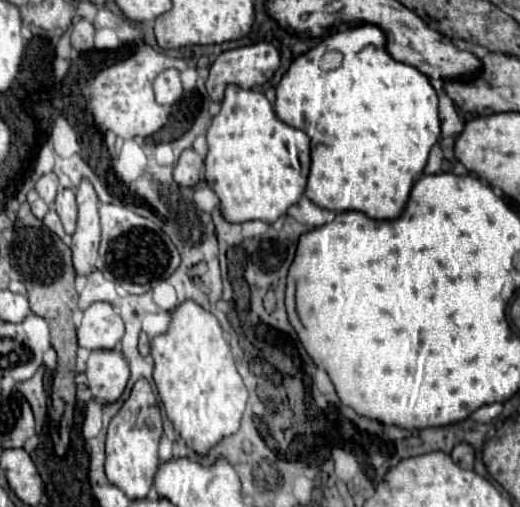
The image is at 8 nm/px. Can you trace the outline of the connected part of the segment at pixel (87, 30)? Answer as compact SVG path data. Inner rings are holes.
M81 19L73 25L71 45L77 51L89 51L89 49L93 49L93 35L95 35L95 27L87 19Z

